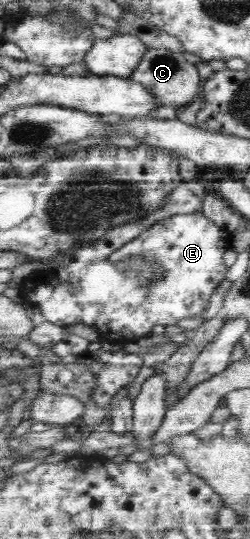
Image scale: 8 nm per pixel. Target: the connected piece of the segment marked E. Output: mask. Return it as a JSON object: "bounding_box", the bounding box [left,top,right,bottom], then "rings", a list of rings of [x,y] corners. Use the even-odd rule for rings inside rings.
{"bounding_box":[18,212,233,347],"rings":[[[201,212],[179,214],[158,221],[133,241],[119,246],[109,257],[87,261],[83,269],[75,273],[75,277],[79,277],[78,285],[59,281],[56,269],[48,266],[23,279],[18,292],[21,302],[31,305],[31,309],[39,309],[45,321],[56,326],[91,325],[91,329],[98,329],[98,339],[106,347],[121,347],[126,342],[151,335],[155,324],[173,325],[208,305],[213,290],[225,279],[229,268],[223,262],[223,255],[233,248],[231,234],[207,220]]]}

